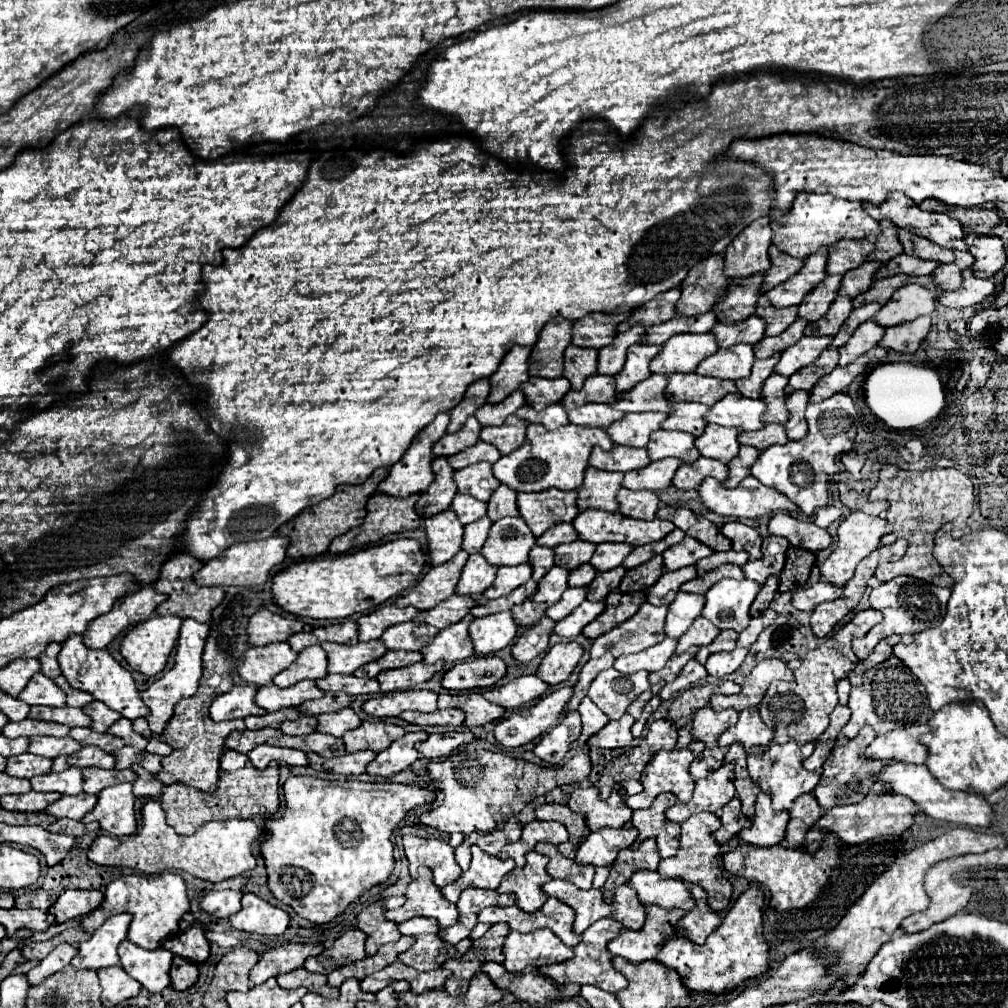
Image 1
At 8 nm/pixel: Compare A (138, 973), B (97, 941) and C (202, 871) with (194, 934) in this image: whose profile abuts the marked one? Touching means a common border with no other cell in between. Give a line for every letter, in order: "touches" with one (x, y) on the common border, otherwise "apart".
A: touches (168, 950)
B: apart
C: apart

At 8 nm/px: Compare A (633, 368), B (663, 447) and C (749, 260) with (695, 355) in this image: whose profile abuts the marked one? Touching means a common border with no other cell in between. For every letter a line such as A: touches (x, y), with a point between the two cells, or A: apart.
A: touches (654, 357)
B: apart
C: apart

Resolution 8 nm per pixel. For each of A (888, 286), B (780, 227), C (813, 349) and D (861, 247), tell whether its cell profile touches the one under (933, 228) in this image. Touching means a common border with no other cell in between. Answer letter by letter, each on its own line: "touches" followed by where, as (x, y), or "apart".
A: apart
B: touches (868, 213)
C: apart
D: apart

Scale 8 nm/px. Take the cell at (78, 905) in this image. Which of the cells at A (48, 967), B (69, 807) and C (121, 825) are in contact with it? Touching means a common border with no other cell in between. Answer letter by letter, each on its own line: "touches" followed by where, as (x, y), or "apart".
A: apart
B: apart
C: apart

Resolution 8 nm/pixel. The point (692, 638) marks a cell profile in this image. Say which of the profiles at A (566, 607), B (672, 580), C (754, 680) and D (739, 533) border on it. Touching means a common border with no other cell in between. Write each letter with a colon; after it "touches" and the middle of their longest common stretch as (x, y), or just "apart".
A: apart
B: apart
C: apart
D: apart

